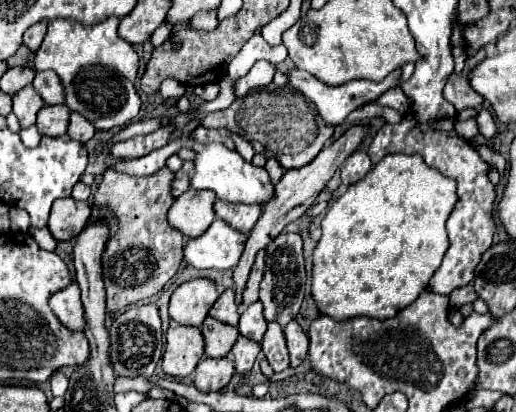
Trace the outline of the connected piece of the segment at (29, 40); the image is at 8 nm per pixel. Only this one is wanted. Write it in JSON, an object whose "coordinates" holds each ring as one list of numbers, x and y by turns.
{"coordinates":[[42,21,42,23,36,23,36,25,32,25,32,27,24,33,24,45,26,45,30,51,36,51,36,49,40,47,44,35,46,35,46,23,44,23,44,21]]}

